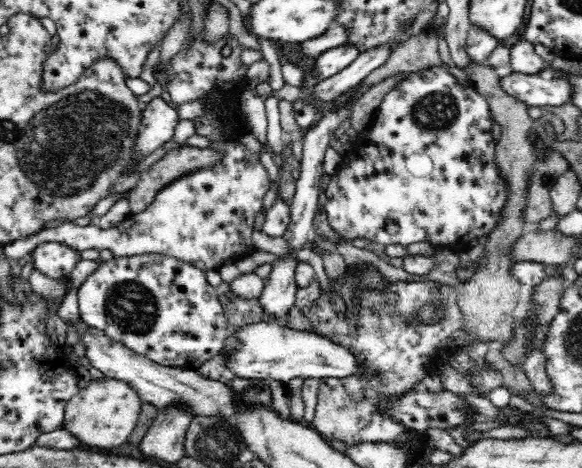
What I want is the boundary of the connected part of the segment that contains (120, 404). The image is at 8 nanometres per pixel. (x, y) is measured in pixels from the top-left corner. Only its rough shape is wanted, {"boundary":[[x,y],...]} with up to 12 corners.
{"boundary":[[92,379],[65,407],[82,449],[120,447],[142,409],[138,392]]}

